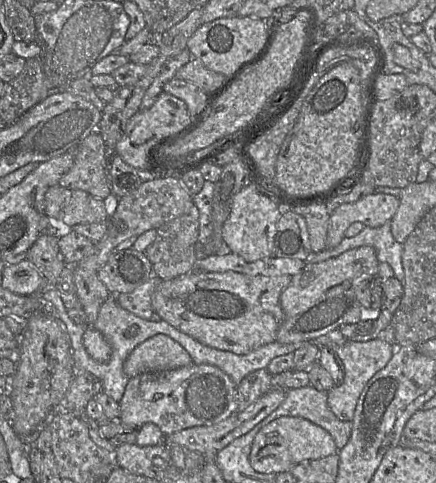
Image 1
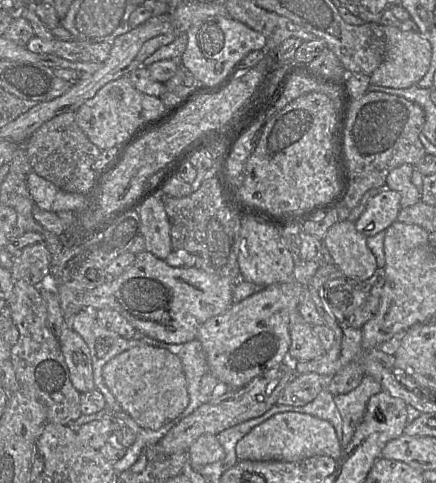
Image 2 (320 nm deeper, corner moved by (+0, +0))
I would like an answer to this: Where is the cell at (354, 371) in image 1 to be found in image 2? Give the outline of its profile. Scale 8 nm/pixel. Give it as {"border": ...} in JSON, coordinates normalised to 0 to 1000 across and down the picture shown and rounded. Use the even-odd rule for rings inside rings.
{"border":[[[837,776],[823,799],[812,807],[766,820],[768,836],[787,872],[787,905],[780,915],[784,928],[794,925],[805,913],[817,884],[837,857],[849,822],[869,814],[876,805],[874,795],[853,778]]]}

